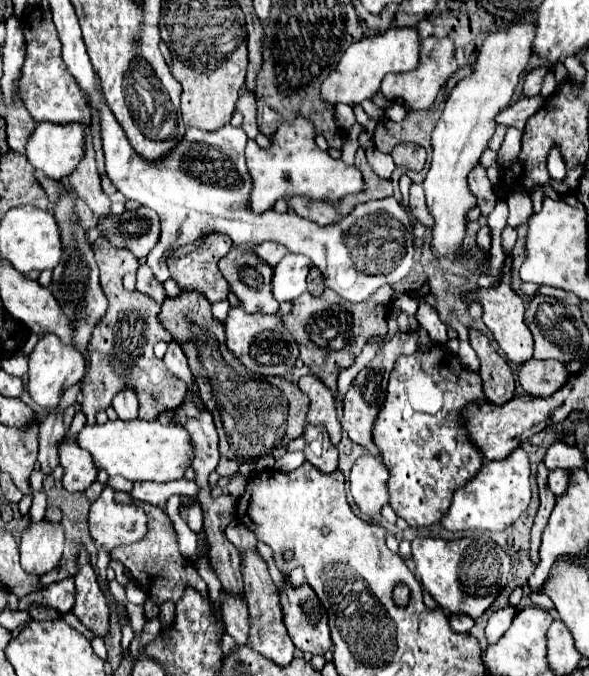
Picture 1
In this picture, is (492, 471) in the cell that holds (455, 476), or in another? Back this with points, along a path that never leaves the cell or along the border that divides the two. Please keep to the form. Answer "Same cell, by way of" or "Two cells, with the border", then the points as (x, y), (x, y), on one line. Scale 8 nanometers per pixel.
Two cells, with the border (438, 525), (452, 504), (454, 491), (463, 487), (472, 477), (475, 477), (486, 461)

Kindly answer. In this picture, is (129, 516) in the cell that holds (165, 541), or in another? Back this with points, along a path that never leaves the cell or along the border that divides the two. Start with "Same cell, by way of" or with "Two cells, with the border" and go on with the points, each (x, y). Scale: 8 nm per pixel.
Two cells, with the border (111, 554), (117, 546), (134, 544), (141, 541), (149, 530), (149, 516), (146, 515), (146, 512), (138, 506), (118, 503), (114, 499), (115, 491)

